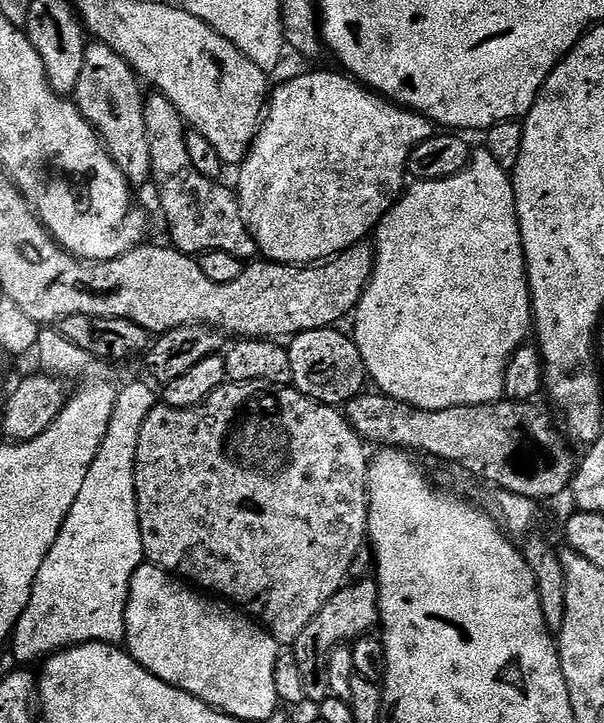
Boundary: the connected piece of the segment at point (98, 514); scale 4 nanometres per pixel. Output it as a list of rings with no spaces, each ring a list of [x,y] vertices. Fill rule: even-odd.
[[[136,380],[125,388],[121,387],[116,393],[114,414],[110,418],[106,438],[102,438],[98,458],[94,458],[94,462],[90,462],[90,470],[86,470],[82,491],[78,493],[74,506],[70,506],[70,514],[50,554],[46,554],[42,570],[38,570],[30,602],[10,638],[10,649],[12,648],[17,665],[28,666],[31,665],[30,662],[41,661],[55,652],[74,645],[88,644],[90,641],[115,645],[125,641],[125,610],[128,595],[134,586],[135,580],[132,579],[140,564],[145,563],[136,505],[136,451],[138,434],[142,434],[142,422],[146,422],[146,414],[150,414],[150,410],[154,410],[158,403],[157,389],[151,383],[148,384]]]

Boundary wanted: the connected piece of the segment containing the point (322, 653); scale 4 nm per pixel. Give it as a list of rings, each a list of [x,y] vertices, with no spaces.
[[[375,579],[360,580],[349,583],[341,588],[326,606],[298,634],[294,645],[294,655],[298,662],[298,670],[302,674],[302,687],[305,688],[305,701],[319,706],[322,701],[327,700],[330,695],[328,687],[328,667],[332,661],[332,654],[345,642],[357,639],[358,634],[368,634],[379,625],[380,622],[380,586]]]

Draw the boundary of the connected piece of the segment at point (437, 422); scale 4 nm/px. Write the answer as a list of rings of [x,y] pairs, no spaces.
[[[368,390],[363,394],[356,396],[349,400],[346,405],[346,415],[348,420],[352,423],[352,428],[357,434],[369,445],[380,444],[376,446],[385,446],[387,448],[399,448],[401,450],[409,450],[414,454],[425,452],[428,456],[433,456],[436,460],[449,460],[452,464],[461,464],[466,471],[472,476],[481,476],[484,480],[489,480],[492,484],[497,484],[497,489],[500,492],[509,492],[510,494],[522,494],[522,498],[530,498],[537,502],[543,500],[552,500],[555,496],[560,496],[569,491],[573,476],[576,475],[578,467],[577,457],[572,457],[572,452],[568,448],[548,448],[548,412],[544,408],[539,408],[536,402],[521,402],[519,400],[509,400],[507,398],[501,399],[495,404],[479,404],[478,406],[454,406],[450,410],[422,410],[410,406],[406,402],[398,402],[398,398],[390,398],[389,396],[381,394],[376,390]]]

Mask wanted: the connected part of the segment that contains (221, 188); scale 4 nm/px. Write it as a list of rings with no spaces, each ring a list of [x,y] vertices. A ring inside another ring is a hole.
[[[159,94],[149,95],[144,101],[144,113],[150,138],[151,183],[156,184],[157,190],[160,191],[160,208],[164,211],[164,220],[168,223],[169,234],[172,235],[171,247],[193,258],[205,252],[222,250],[226,254],[234,254],[241,262],[255,261],[258,256],[256,239],[252,237],[252,231],[248,228],[247,222],[242,219],[237,193],[233,189],[231,192],[224,182],[211,180],[198,174],[198,170],[194,170],[194,162],[190,162],[190,153],[186,151],[188,137],[186,125],[182,114],[178,114],[174,102]]]

